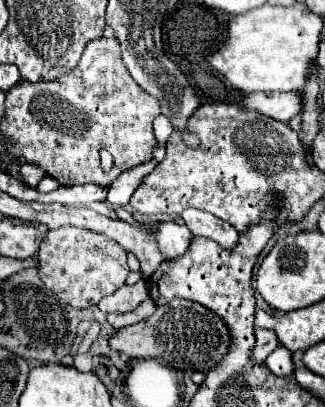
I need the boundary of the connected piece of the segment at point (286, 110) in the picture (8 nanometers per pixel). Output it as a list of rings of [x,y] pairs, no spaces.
[[[253,92],[241,100],[241,106],[261,116],[287,122],[301,112],[301,96],[299,92]]]

